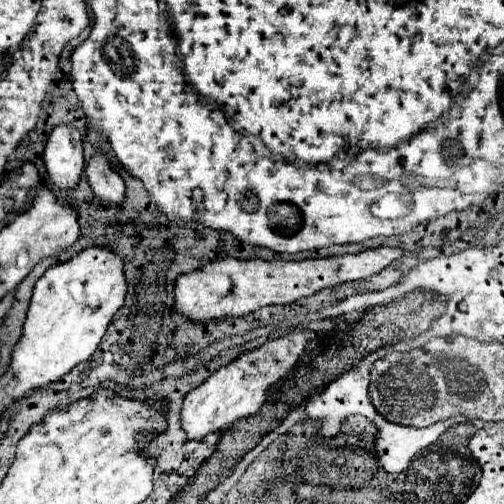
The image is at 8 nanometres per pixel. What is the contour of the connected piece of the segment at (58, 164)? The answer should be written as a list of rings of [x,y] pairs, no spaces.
[[[56,125],[48,133],[44,163],[50,181],[60,189],[72,189],[78,185],[84,171],[82,133],[70,125]]]

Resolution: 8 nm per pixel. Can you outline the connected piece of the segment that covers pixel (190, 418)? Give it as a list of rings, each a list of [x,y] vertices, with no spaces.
[[[292,331],[280,339],[266,341],[258,349],[252,349],[228,365],[216,369],[200,387],[192,389],[184,397],[182,407],[182,427],[188,433],[188,439],[204,439],[210,433],[222,435],[230,429],[232,423],[254,415],[266,401],[270,385],[280,381],[298,361],[308,343],[308,331]]]

